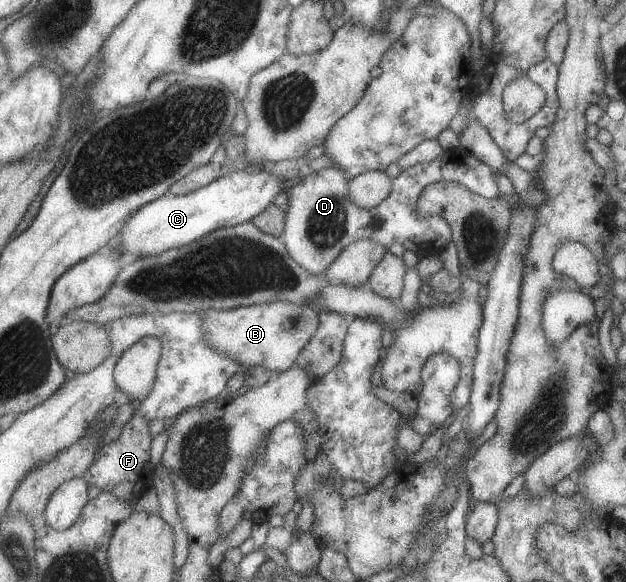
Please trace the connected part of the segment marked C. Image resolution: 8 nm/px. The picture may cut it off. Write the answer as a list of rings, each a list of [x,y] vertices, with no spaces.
[[[232,172],[196,192],[185,195],[168,192],[128,218],[124,230],[118,234],[120,252],[131,259],[154,256],[192,244],[215,230],[252,221],[272,205],[282,188],[284,180],[270,172]]]

